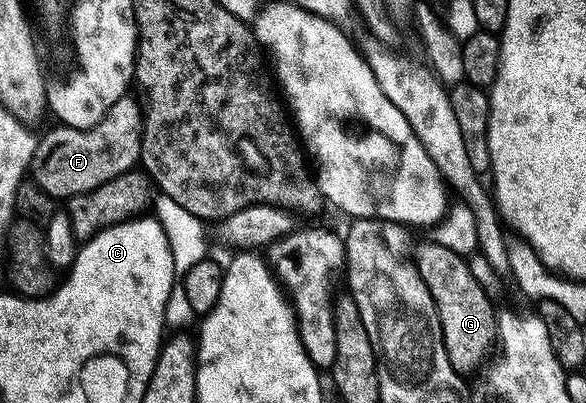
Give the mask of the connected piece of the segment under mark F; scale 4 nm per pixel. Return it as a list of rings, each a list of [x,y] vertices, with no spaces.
[[[128,94],[107,111],[107,117],[93,128],[68,128],[55,126],[52,132],[47,132],[43,137],[38,137],[33,148],[31,158],[30,175],[39,187],[54,198],[70,198],[77,194],[91,192],[97,186],[117,178],[121,174],[132,171],[139,164],[139,151],[141,150],[141,138],[143,137],[143,113],[144,109]]]

